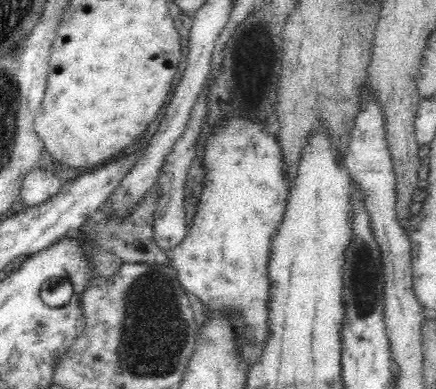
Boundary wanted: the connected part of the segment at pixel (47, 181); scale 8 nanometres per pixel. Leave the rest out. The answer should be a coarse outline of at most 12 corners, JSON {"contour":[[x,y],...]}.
{"contour":[[47,167],[31,184],[25,176],[19,206],[37,206],[59,192],[63,180]]}

